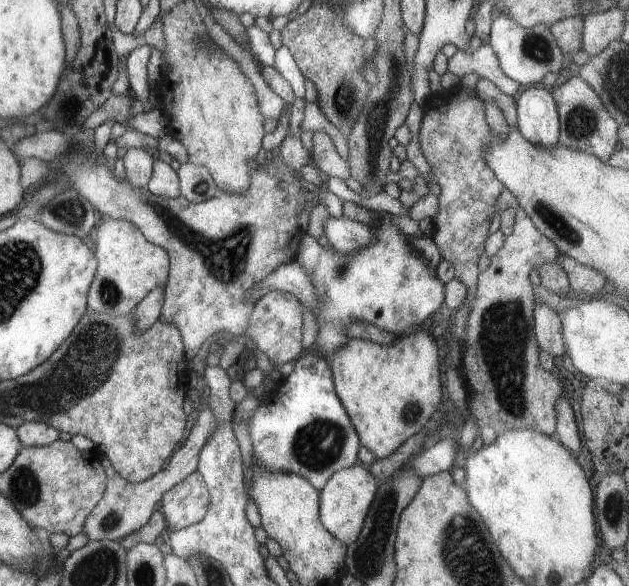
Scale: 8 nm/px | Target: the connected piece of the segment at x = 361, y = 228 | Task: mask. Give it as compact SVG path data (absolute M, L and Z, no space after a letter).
M329 216L323 224L324 235L332 249L340 254L353 254L372 243L372 229L356 220Z

